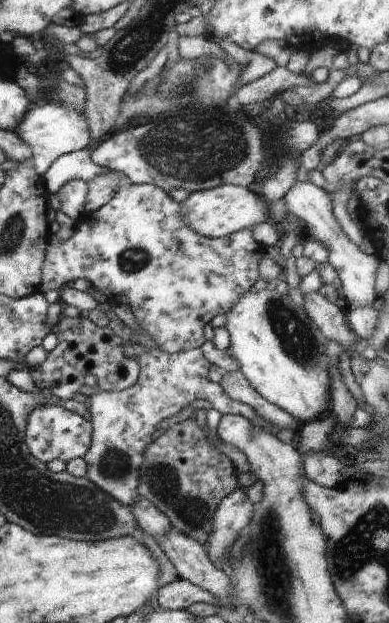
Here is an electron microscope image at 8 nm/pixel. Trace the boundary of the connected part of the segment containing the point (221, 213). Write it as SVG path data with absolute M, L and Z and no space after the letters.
M221 184L192 192L188 199L180 203L180 208L184 215L184 222L205 237L222 238L239 230L253 231L258 224L272 222L267 201L248 188L233 184Z

